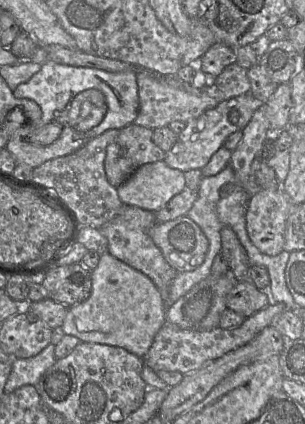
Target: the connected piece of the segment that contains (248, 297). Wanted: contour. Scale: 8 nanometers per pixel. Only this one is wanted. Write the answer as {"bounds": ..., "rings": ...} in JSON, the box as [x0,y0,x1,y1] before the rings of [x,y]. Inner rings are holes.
{"bounds":[226,279,269,317],"rings":[[[249,279],[238,281],[226,297],[227,309],[249,317],[269,305],[267,294]]]}

